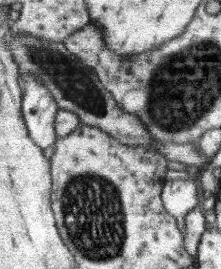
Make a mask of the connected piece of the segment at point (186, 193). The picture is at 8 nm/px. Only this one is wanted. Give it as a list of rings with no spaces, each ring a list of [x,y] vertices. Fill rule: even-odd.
[[[176,179],[165,182],[163,189],[163,201],[166,209],[174,214],[178,227],[185,233],[185,217],[198,205],[204,204],[201,197],[200,185],[197,179]]]

